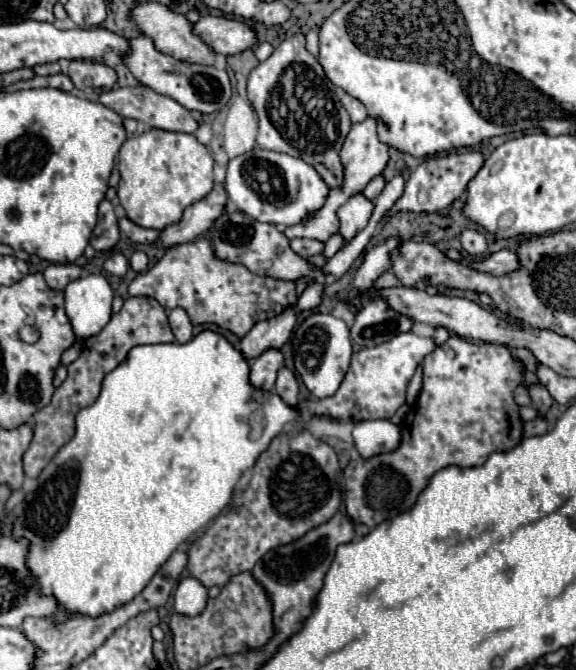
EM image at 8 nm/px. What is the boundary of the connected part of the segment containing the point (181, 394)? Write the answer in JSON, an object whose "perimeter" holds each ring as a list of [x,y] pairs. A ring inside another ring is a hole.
{"perimeter":[[[202,331],[192,341],[180,345],[180,343],[160,343],[160,345],[138,345],[134,347],[126,361],[118,365],[112,373],[104,377],[102,393],[100,397],[84,407],[76,417],[76,435],[70,443],[66,443],[54,459],[46,465],[46,469],[38,475],[38,489],[30,495],[26,495],[24,501],[24,515],[14,521],[12,537],[14,539],[26,539],[28,541],[28,555],[26,555],[26,567],[30,571],[30,577],[34,579],[40,595],[54,597],[58,603],[58,611],[64,611],[66,615],[104,615],[104,611],[112,611],[112,607],[120,607],[120,603],[128,603],[128,599],[134,599],[148,579],[160,569],[160,563],[168,559],[180,543],[184,543],[190,535],[204,529],[224,507],[230,503],[234,487],[240,479],[240,475],[250,469],[256,461],[256,457],[268,447],[268,443],[284,429],[296,423],[298,411],[294,407],[288,407],[276,393],[274,397],[268,397],[268,419],[262,429],[260,439],[250,441],[250,425],[246,423],[250,413],[254,413],[260,407],[260,403],[254,399],[254,387],[248,381],[248,363],[242,357],[242,353],[228,343],[218,333]]]}

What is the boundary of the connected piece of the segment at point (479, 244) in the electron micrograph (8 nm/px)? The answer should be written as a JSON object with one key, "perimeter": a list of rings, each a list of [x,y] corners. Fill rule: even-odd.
{"perimeter":[[[464,229],[460,233],[460,243],[462,243],[462,249],[472,257],[482,257],[488,249],[486,237],[476,229]]]}

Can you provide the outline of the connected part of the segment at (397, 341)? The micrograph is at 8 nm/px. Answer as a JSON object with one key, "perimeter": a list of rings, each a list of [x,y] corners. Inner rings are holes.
{"perimeter":[[[400,333],[392,341],[378,347],[360,349],[352,355],[346,379],[334,397],[320,401],[302,401],[296,409],[304,421],[312,417],[332,417],[338,421],[364,421],[364,419],[390,419],[400,405],[406,403],[406,387],[418,367],[418,363],[436,349],[434,339],[416,337],[414,333]]]}

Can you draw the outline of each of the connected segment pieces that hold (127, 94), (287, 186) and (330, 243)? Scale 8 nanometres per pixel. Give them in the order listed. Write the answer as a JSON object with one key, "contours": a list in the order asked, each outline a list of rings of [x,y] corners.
{"contours":[[[[136,85],[136,87],[116,87],[108,93],[100,95],[100,103],[104,103],[106,107],[114,109],[116,113],[120,113],[122,117],[134,117],[138,121],[148,123],[154,129],[162,129],[162,131],[174,131],[174,133],[194,133],[198,129],[198,123],[194,121],[194,117],[190,115],[188,109],[184,109],[180,103],[176,103],[174,99],[160,95],[156,91],[152,91],[150,87],[144,85]]],[[[254,147],[250,153],[244,153],[228,163],[226,193],[242,213],[256,221],[286,227],[302,223],[326,203],[328,191],[330,187],[324,179],[320,179],[320,175],[316,175],[312,165],[286,153]]],[[[336,233],[336,235],[332,235],[332,237],[326,241],[322,255],[324,255],[326,259],[330,259],[330,257],[334,257],[334,255],[342,249],[342,245],[344,245],[344,241],[342,241],[342,237]]]]}

